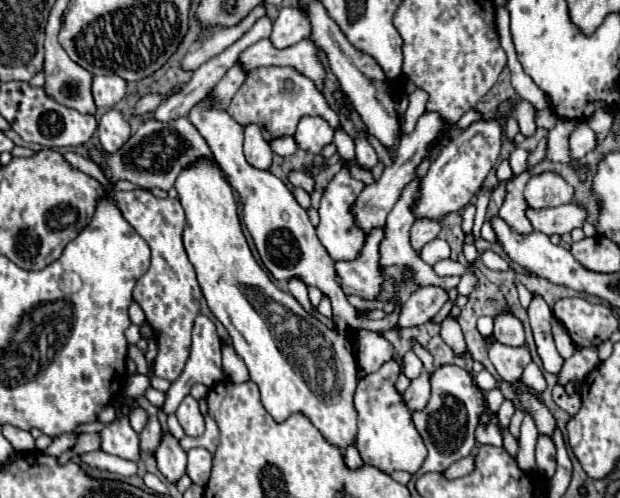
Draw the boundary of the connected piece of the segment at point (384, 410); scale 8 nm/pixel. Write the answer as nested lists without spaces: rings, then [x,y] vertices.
[[[387,361],[379,371],[363,377],[357,385],[355,407],[359,411],[359,433],[357,433],[357,449],[361,453],[363,463],[375,465],[377,469],[391,471],[407,471],[415,473],[423,465],[427,457],[427,449],[421,441],[421,435],[411,423],[411,411],[407,409],[403,397],[395,389],[395,381],[401,369],[395,361]]]

